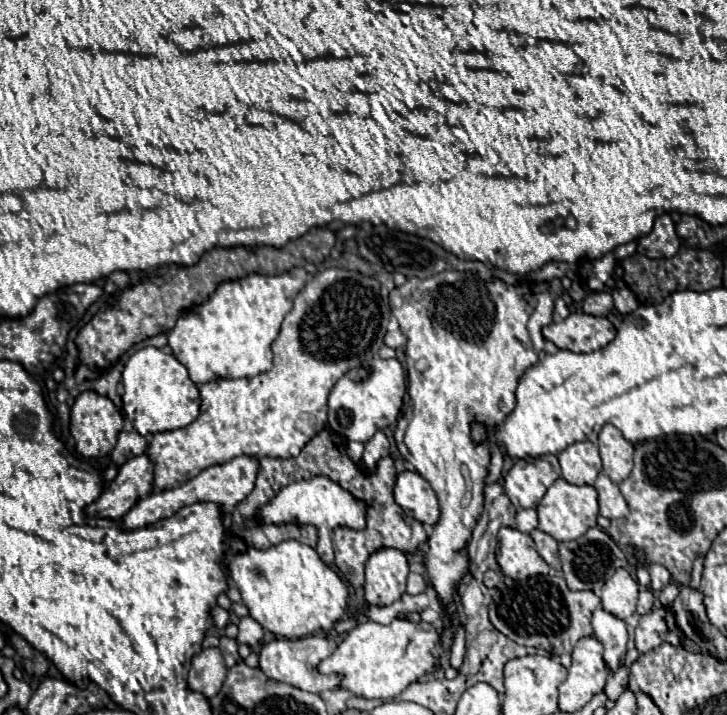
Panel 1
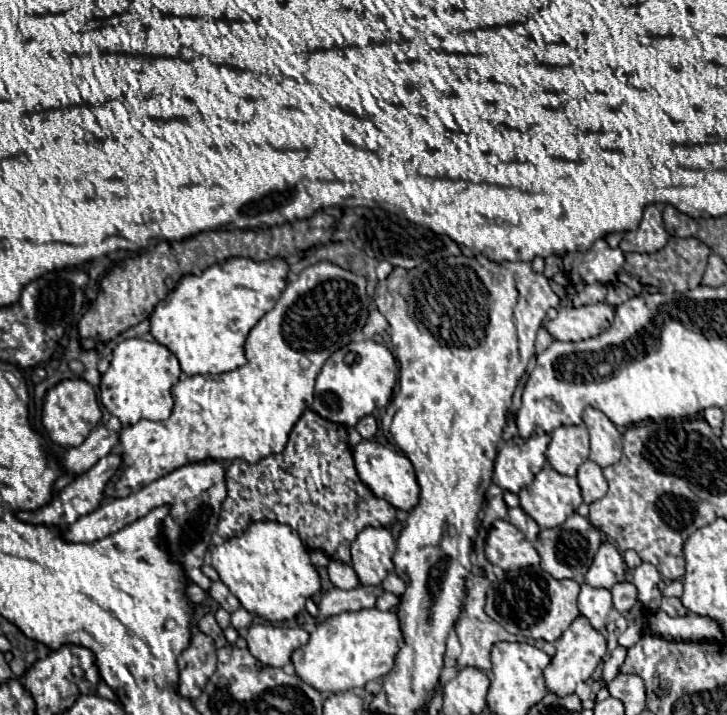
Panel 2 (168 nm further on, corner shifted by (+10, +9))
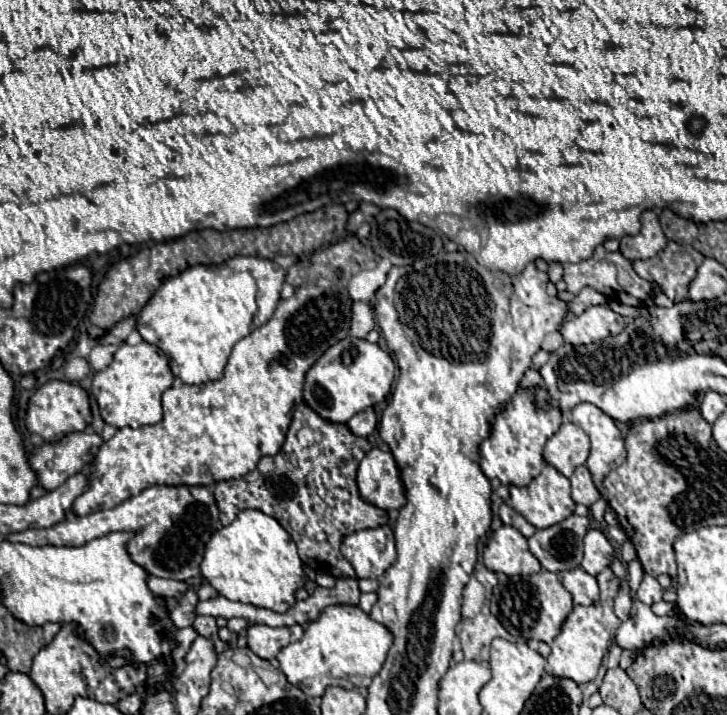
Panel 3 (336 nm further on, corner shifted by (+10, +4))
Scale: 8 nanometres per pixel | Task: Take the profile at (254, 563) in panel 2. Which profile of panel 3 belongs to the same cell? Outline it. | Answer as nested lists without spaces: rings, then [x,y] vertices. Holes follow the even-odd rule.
[[[241,510],[231,524],[213,532],[205,544],[201,574],[221,596],[273,612],[285,612],[293,606],[295,590],[305,584],[295,542],[275,518],[259,510]]]

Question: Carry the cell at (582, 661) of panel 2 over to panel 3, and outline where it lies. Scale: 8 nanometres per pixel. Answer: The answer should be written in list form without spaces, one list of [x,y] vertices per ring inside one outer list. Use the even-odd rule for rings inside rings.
[[[605,568],[605,572],[599,572],[597,576],[601,596],[597,604],[593,606],[575,606],[571,614],[565,618],[557,638],[551,644],[551,654],[547,656],[547,666],[545,672],[551,676],[561,676],[561,678],[571,678],[577,684],[589,682],[597,676],[597,670],[601,666],[601,660],[607,652],[607,646],[611,642],[611,634],[621,626],[621,620],[617,620],[613,612],[613,600],[619,592],[621,580],[613,574],[611,568]]]

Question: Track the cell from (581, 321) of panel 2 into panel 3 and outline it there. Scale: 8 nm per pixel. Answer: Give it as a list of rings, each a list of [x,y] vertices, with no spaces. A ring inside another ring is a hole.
[[[591,306],[581,316],[565,322],[561,326],[563,340],[581,346],[605,340],[607,336],[617,336],[625,328],[625,318],[615,314],[609,306]]]

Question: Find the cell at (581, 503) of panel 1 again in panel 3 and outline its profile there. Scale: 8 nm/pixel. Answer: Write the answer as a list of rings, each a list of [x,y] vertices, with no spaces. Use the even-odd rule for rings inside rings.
[[[547,464],[543,468],[543,472],[529,482],[527,490],[525,490],[525,486],[509,486],[509,492],[511,492],[513,510],[517,510],[521,516],[525,516],[535,528],[549,528],[553,524],[559,524],[565,518],[569,518],[575,510],[569,480],[551,464]]]

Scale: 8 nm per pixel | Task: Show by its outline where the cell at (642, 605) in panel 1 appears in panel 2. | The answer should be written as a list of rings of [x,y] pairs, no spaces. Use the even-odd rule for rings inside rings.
[[[629,581],[617,583],[611,589],[611,595],[613,595],[613,607],[619,613],[631,611],[635,607],[635,603],[637,603],[637,587],[633,587],[633,583],[629,583]]]

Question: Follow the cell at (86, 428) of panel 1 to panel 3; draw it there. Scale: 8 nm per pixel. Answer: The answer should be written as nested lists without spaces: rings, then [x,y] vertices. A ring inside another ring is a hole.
[[[49,380],[39,386],[29,398],[29,406],[25,412],[25,426],[29,432],[39,434],[43,440],[53,442],[69,432],[83,432],[91,424],[91,408],[89,396],[81,386],[61,380]]]

